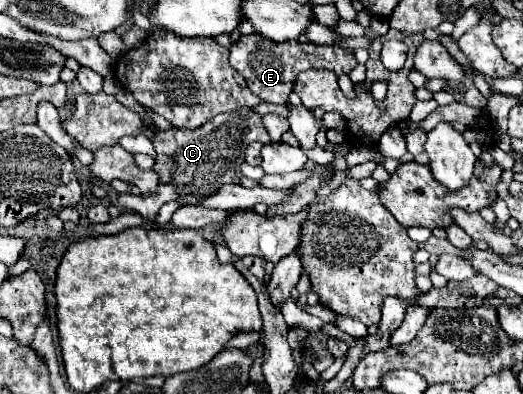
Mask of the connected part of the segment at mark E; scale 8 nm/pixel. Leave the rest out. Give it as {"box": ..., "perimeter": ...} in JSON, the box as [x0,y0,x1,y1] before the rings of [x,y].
{"box":[229,34,357,104],"perimeter":[[[255,34],[239,36],[239,40],[233,42],[229,62],[245,78],[251,92],[257,94],[263,102],[271,102],[271,104],[285,104],[287,102],[287,96],[293,90],[295,76],[303,70],[325,68],[325,70],[331,70],[337,76],[341,76],[341,74],[349,74],[357,66],[353,50],[305,44],[305,42],[299,42],[299,40],[295,40],[295,42],[273,42],[273,40],[255,36]]]}

